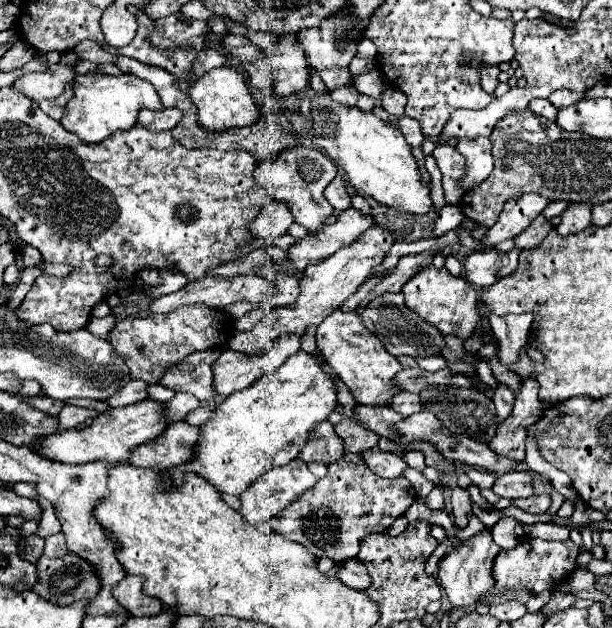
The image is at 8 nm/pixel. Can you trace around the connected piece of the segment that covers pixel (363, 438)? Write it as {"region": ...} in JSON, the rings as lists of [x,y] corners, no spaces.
{"region":[[[338,402],[336,411],[340,413],[342,419],[334,428],[342,441],[344,441],[344,453],[362,453],[368,447],[378,445],[378,435],[376,433],[358,425],[357,422],[348,419],[342,410],[342,405]]]}

